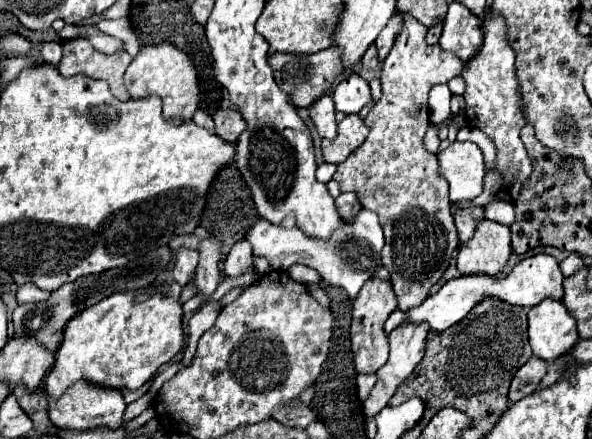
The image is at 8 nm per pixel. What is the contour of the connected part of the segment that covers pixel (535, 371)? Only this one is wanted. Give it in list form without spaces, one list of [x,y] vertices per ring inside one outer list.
[[[532,356],[514,376],[512,380],[512,386],[510,386],[510,402],[518,402],[522,400],[524,396],[532,394],[536,390],[536,386],[540,384],[540,380],[544,378],[546,374],[546,362],[542,358],[536,358]]]

